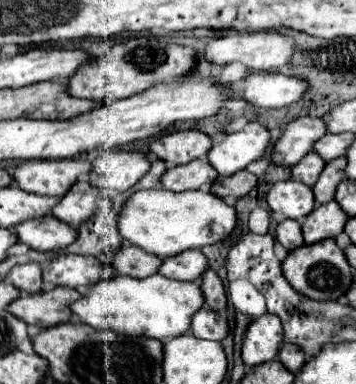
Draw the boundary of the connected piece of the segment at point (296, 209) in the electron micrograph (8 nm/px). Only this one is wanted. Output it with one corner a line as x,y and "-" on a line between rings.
293,179
279,181
269,189
267,203
271,211
283,213
289,219
295,219
299,223
305,221
305,217
315,209
315,197
313,189
305,183
297,183

